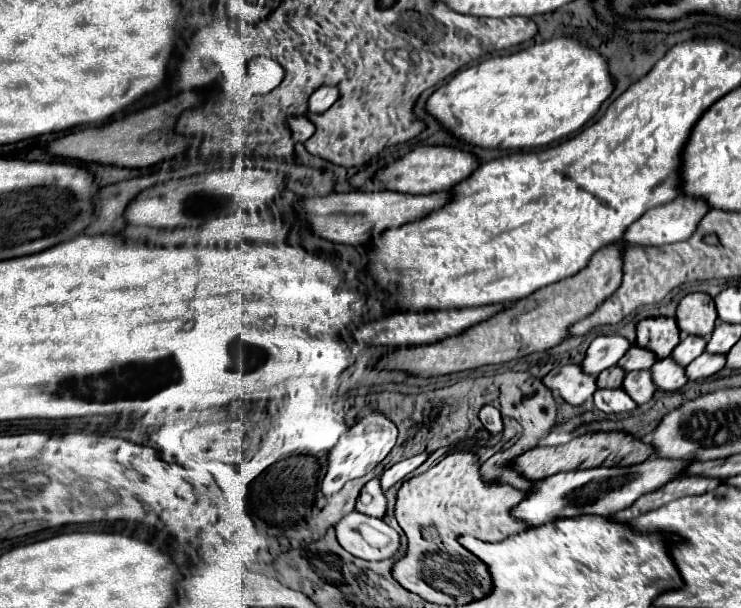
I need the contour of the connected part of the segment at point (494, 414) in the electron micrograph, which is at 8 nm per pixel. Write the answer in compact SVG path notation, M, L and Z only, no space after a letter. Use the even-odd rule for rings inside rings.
M483 406L479 412L479 418L491 434L499 434L503 430L503 416L495 406Z

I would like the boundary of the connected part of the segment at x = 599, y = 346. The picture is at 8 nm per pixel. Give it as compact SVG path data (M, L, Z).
M599 336L591 342L587 348L587 356L583 360L583 370L587 374L599 374L611 366L617 366L617 362L629 352L633 342L629 342L623 336Z

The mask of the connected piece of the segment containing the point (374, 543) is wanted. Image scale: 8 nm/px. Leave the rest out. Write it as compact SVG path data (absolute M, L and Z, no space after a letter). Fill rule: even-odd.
M351 512L335 524L335 530L339 544L363 560L387 560L401 548L401 534L383 518Z

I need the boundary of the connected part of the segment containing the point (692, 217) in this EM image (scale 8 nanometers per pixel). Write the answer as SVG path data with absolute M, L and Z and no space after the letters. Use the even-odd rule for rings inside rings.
M679 196L663 206L655 206L647 210L643 218L639 218L637 222L633 222L633 226L627 228L627 234L623 234L623 240L629 244L637 244L637 246L663 246L663 244L689 240L691 234L697 230L699 222L703 220L703 214L707 214L709 210L711 206L703 198Z

